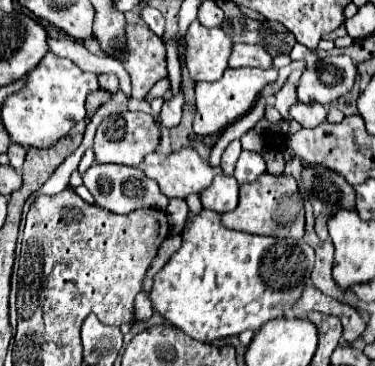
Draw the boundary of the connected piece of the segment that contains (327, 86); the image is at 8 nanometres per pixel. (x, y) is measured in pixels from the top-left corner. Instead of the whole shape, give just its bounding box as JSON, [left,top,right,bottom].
[298,55,354,105]

